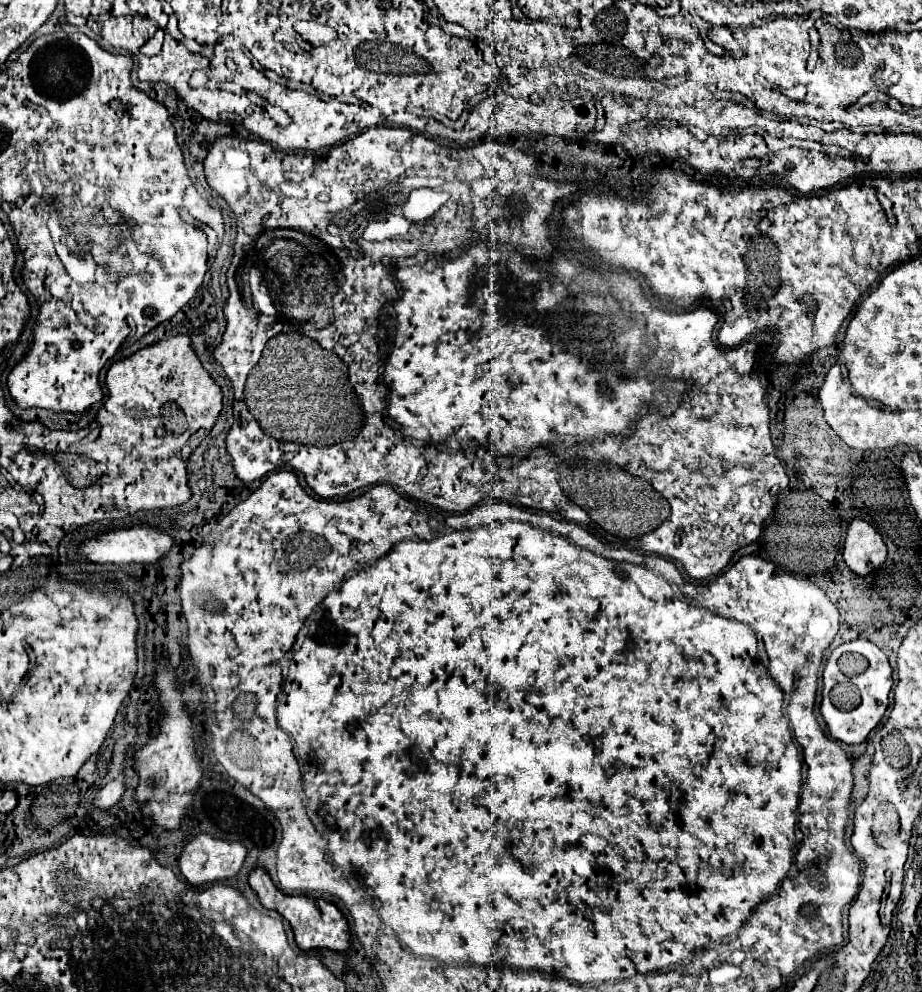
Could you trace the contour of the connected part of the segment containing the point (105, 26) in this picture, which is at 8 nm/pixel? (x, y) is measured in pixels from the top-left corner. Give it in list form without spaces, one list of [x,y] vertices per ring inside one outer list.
[[[138,14],[110,16],[101,22],[100,35],[115,49],[129,51],[137,56],[149,37],[148,20]]]

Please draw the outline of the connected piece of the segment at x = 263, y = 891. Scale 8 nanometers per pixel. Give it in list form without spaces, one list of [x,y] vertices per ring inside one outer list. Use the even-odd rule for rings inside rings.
[[[264,869],[252,871],[248,883],[256,891],[260,903],[266,909],[272,909],[272,911],[280,913],[292,925],[296,943],[302,951],[310,951],[310,949],[330,949],[330,951],[336,951],[336,953],[348,953],[350,951],[352,941],[350,941],[348,921],[336,905],[326,903],[324,899],[310,899],[306,895],[286,895],[272,883],[270,875]]]

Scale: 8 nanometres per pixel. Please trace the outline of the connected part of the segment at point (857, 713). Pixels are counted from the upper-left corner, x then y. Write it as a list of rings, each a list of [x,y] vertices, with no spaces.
[[[856,639],[832,651],[822,677],[824,689],[820,713],[828,725],[830,735],[846,745],[864,743],[870,731],[882,721],[888,707],[888,693],[892,689],[892,667],[888,657],[874,643]]]

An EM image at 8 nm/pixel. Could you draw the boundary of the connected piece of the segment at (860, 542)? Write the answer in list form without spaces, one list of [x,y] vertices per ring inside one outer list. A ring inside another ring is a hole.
[[[854,519],[846,533],[844,561],[860,577],[870,575],[886,561],[886,545],[882,537],[862,519]]]

